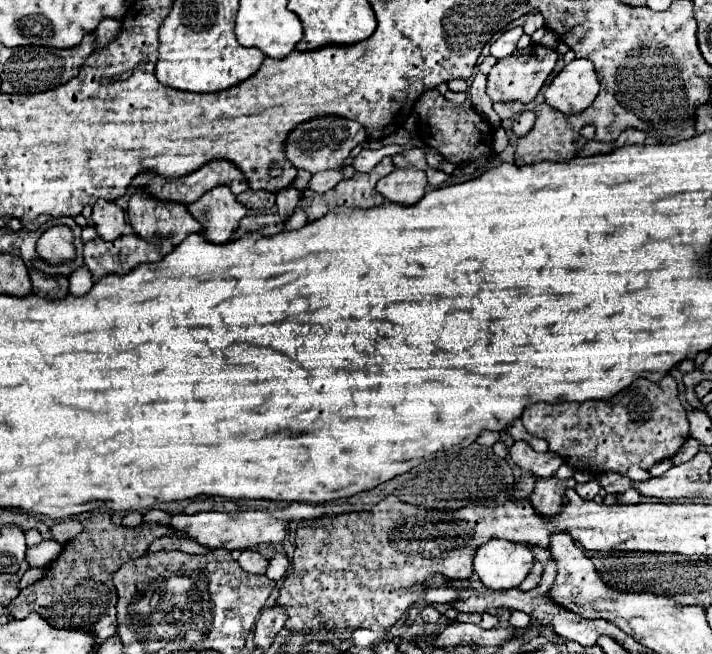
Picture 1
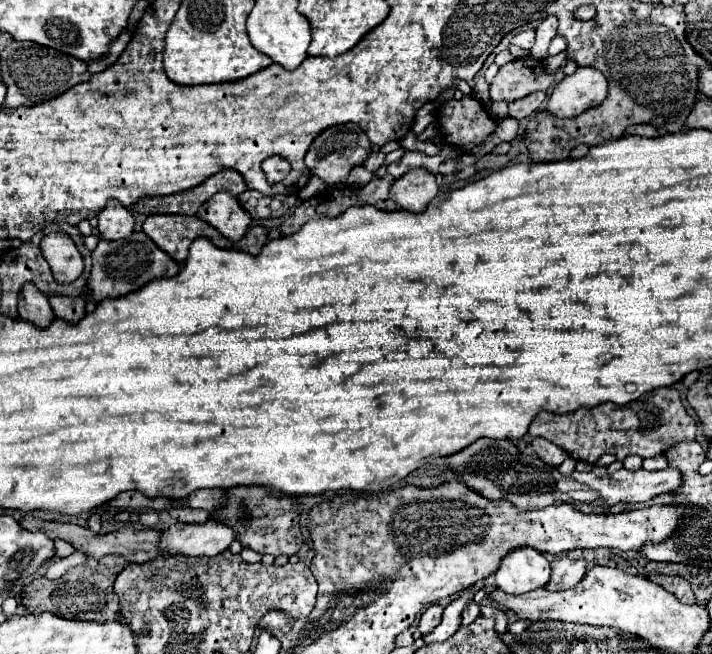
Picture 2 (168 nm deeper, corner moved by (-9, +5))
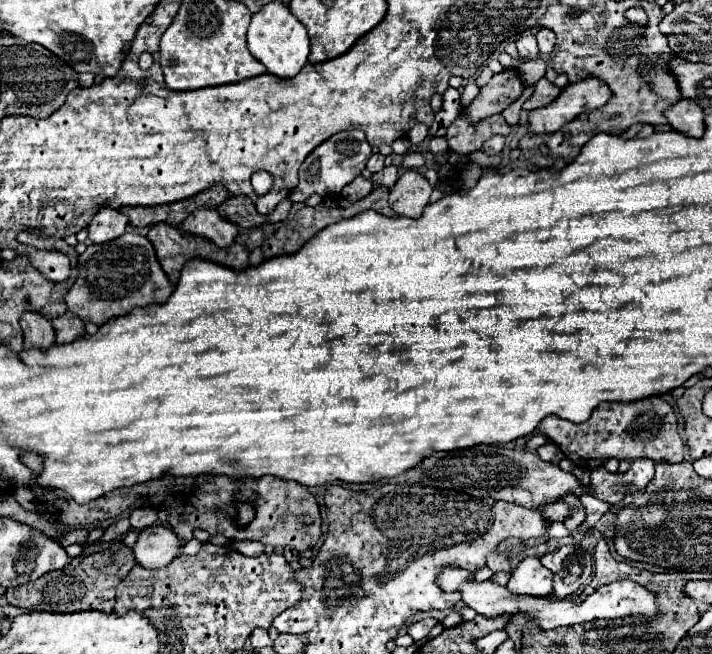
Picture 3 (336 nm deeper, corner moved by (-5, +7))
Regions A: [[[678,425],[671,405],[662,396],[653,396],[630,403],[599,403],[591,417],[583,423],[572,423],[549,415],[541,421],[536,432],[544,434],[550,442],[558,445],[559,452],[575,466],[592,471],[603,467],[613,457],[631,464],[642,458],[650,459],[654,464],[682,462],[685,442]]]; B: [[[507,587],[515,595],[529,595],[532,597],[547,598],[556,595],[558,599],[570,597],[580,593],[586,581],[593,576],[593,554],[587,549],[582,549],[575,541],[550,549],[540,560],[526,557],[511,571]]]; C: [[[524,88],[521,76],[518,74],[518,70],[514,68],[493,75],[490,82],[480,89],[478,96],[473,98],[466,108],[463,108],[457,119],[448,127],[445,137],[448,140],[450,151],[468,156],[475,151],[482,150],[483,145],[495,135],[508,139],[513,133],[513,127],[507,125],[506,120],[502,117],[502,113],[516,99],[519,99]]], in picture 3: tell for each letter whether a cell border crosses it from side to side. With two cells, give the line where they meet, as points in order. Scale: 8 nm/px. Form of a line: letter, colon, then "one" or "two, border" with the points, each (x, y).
A: one
B: two, border (538, 560), (552, 573), (553, 594)
C: two, border (462, 110), (474, 124), (491, 114), (501, 114)

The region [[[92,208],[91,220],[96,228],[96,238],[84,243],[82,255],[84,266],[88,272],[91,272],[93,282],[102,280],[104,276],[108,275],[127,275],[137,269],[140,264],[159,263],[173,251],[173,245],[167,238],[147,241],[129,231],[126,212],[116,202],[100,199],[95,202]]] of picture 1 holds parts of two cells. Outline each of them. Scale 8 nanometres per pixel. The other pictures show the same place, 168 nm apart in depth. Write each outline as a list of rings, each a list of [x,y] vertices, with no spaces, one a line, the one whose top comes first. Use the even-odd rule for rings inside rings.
[[[100,199],[92,208],[91,220],[96,228],[96,237],[99,239],[113,241],[129,232],[126,212],[116,202]]]
[[[129,231],[113,241],[105,241],[96,237],[90,240],[90,242],[84,243],[82,255],[85,263],[84,266],[86,266],[88,272],[91,272],[93,282],[97,282],[108,275],[127,275],[129,272],[137,269],[140,264],[159,263],[171,251],[173,251],[173,245],[171,245],[170,240],[167,238],[147,241]]]

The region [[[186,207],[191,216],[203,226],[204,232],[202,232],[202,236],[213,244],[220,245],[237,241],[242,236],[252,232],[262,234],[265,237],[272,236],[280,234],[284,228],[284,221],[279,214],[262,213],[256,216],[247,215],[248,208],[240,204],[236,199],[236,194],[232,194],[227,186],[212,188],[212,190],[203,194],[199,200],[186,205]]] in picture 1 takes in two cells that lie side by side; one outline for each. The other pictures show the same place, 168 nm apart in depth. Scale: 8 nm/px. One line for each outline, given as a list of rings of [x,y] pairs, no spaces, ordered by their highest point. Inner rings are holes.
[[[227,186],[212,188],[186,207],[191,216],[203,226],[202,236],[205,240],[218,245],[230,241],[248,210]]]
[[[262,213],[259,215],[246,215],[241,219],[240,227],[235,230],[229,242],[237,241],[246,234],[256,232],[263,236],[280,234],[283,231],[284,221],[279,214]]]

